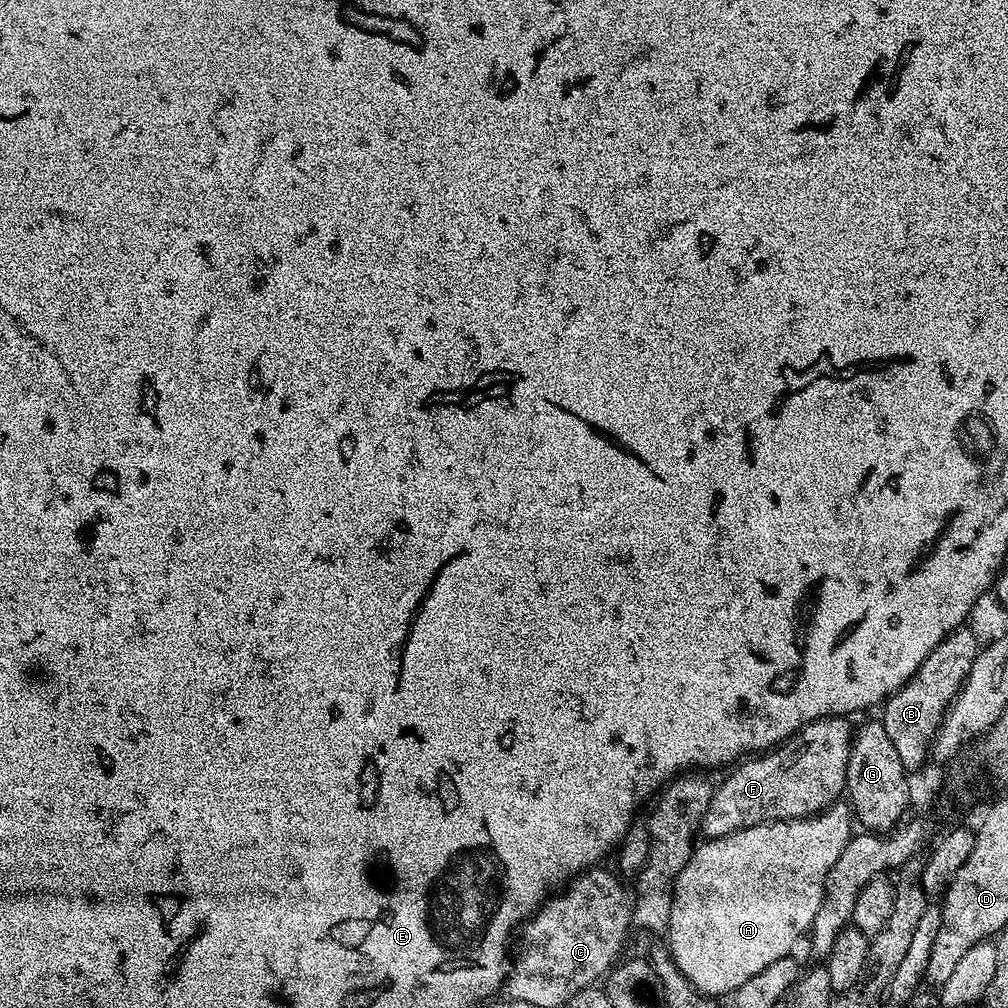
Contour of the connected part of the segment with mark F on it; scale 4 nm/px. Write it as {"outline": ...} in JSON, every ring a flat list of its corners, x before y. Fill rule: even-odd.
{"outline":[[821,716,819,720,811,720,811,722,804,725,799,732,794,733,793,736,789,736,783,744,778,744,775,748,770,748,763,754,752,754,747,758,741,759,739,763,729,771,733,772,730,773,721,784,719,781,719,783,715,785,712,793,712,801,704,815,704,823,702,825,703,835,708,838,728,836,732,832,737,832,750,826,758,826,769,820,800,820,803,816,814,816,818,812,823,812,824,809,830,807,830,805,837,803,837,801,845,795,848,782,848,760,851,758,852,738,854,735,853,725,848,725,848,722,849,721,842,716]]}

